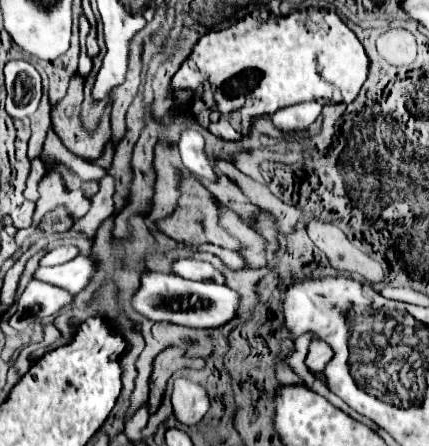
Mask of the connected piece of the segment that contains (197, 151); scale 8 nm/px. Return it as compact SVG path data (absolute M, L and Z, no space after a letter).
M191 128L183 130L179 138L179 152L187 170L191 170L195 176L213 178L213 168L209 166L209 158L203 152L203 136L199 132Z

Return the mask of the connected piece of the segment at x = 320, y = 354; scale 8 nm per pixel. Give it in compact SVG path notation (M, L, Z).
M311 342L309 346L309 352L307 352L307 358L305 358L305 366L311 370L311 372L321 372L325 368L325 364L331 360L331 348L323 342Z

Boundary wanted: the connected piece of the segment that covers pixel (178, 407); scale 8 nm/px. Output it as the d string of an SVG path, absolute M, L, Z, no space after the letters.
M187 378L175 380L171 404L173 404L173 416L177 418L177 422L185 426L191 426L191 422L199 422L209 410L209 398L203 386L193 384Z

